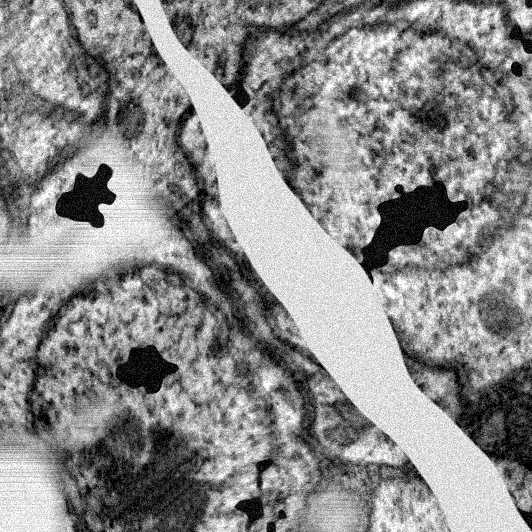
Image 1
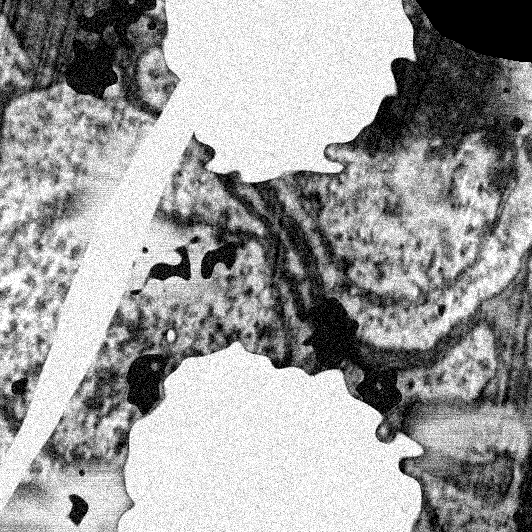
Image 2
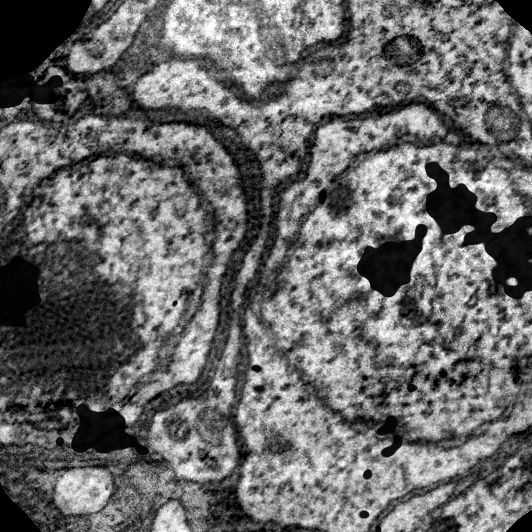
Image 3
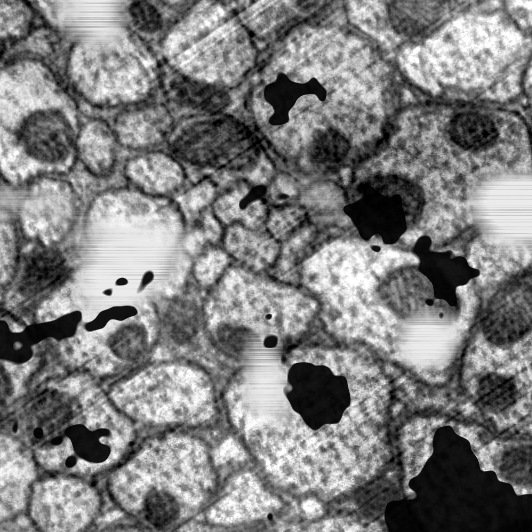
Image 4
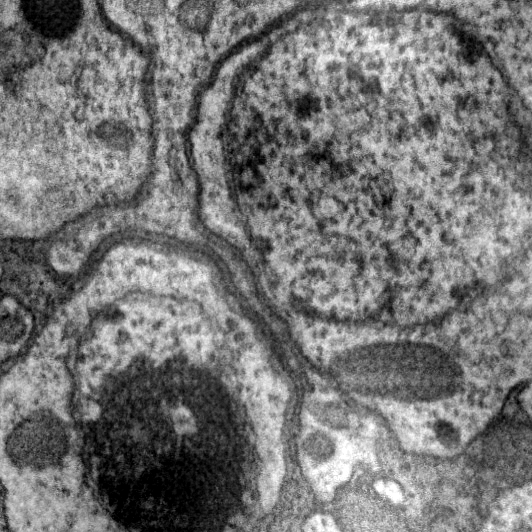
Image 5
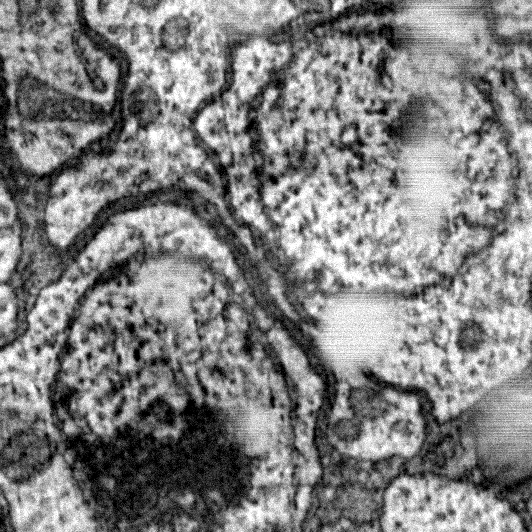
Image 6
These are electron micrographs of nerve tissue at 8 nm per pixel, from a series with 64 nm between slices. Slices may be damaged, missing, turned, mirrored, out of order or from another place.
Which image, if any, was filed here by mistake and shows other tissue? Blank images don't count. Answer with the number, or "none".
4

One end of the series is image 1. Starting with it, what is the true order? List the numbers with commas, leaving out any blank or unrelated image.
1, 6, 2, 3, 5

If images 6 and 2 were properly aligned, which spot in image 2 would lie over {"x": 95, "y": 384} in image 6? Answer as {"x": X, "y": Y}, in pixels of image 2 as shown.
{"x": 469, "y": 191}

